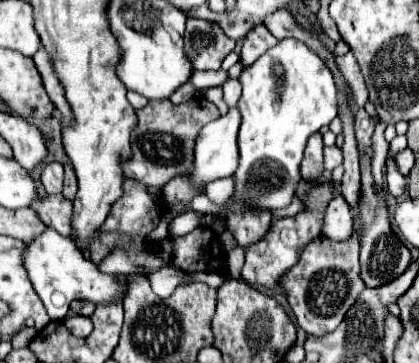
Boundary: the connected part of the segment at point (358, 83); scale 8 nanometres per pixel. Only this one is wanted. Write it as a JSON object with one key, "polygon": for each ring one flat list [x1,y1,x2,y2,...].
{"polygon":[[348,52,340,58,336,58,336,64,342,68,340,72,346,76,346,82,350,84,352,92,354,92,354,100,356,100,356,108,362,108,368,100,368,92,366,92,366,82,364,82,364,76,358,68,358,62,354,60,354,54]]}

